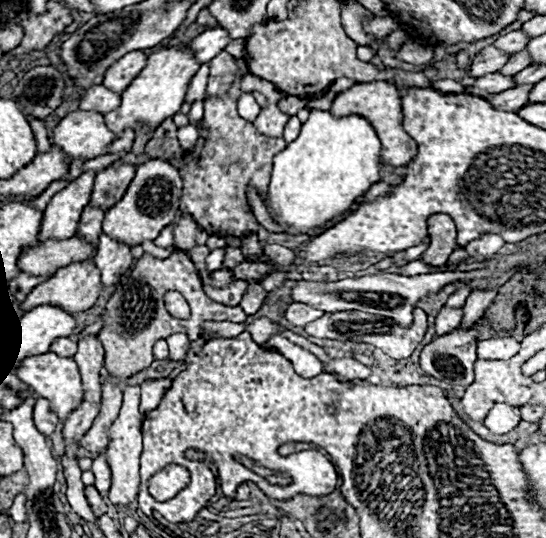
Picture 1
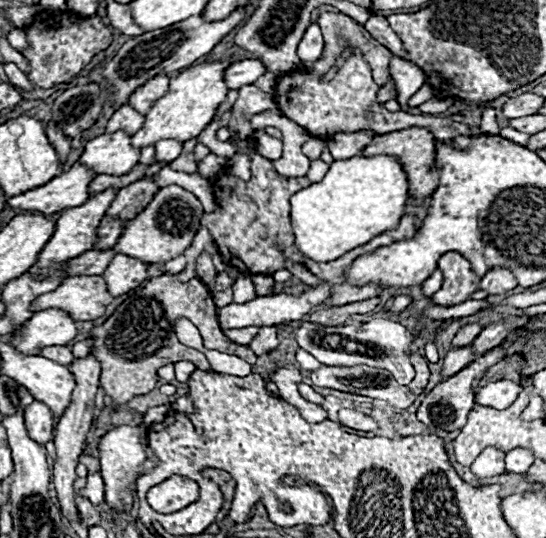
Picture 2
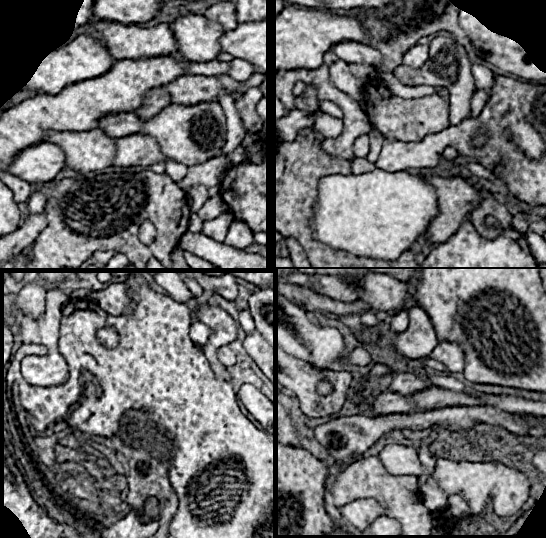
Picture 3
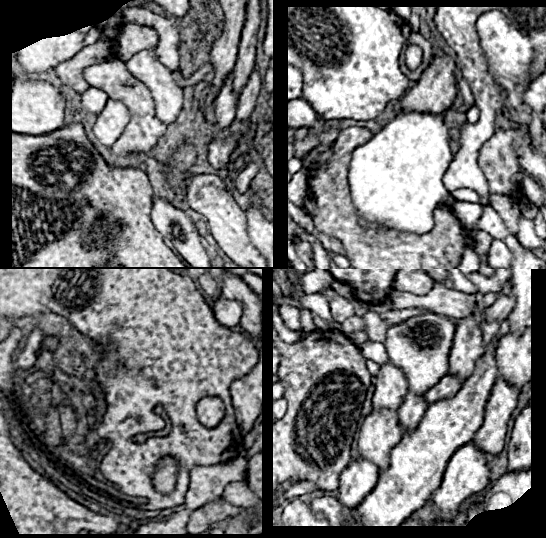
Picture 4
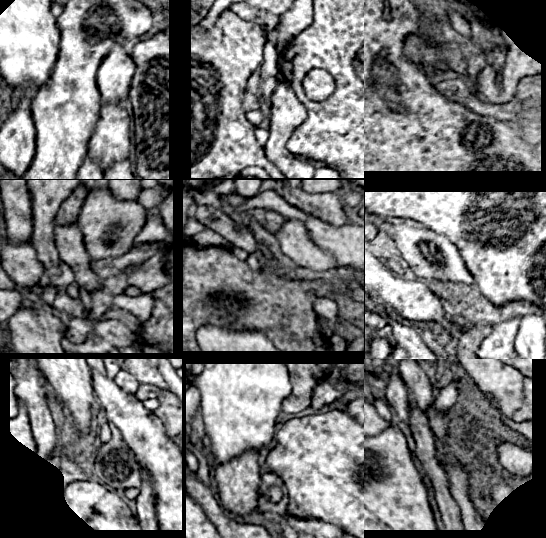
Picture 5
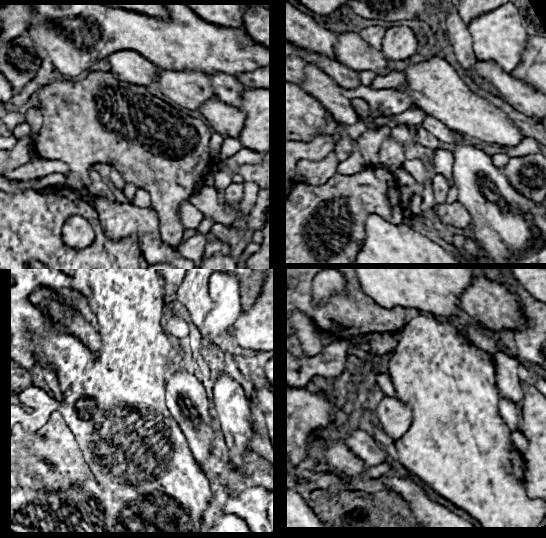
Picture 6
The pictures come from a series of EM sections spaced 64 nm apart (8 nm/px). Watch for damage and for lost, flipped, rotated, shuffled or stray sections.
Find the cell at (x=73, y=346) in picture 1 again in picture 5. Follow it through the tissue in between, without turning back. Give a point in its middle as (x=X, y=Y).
(x=66, y=109)

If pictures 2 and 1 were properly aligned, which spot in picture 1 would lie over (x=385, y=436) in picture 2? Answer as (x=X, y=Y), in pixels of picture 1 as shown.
(x=388, y=386)

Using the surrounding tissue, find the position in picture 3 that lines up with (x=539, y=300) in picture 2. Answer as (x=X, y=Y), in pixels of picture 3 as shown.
(x=473, y=397)

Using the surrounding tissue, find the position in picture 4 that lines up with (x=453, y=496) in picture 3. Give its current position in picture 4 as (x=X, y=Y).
(x=143, y=46)

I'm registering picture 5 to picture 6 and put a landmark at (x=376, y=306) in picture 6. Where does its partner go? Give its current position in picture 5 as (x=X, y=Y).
(x=293, y=385)

